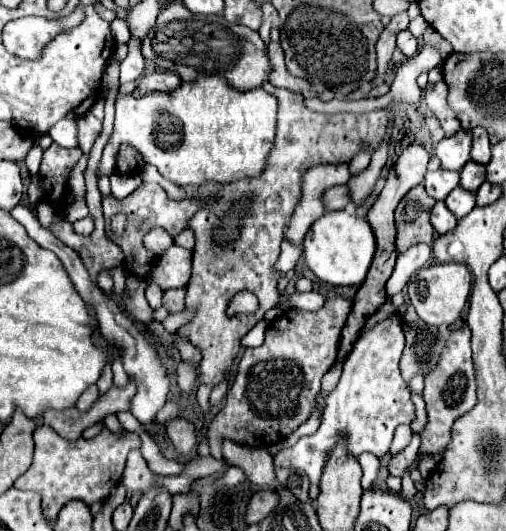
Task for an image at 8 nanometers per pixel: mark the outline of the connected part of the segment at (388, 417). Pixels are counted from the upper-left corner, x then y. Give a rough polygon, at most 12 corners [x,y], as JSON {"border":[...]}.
{"border":[[397,314],[353,344],[315,434],[275,456],[319,484],[339,434],[389,452],[415,418]]}

